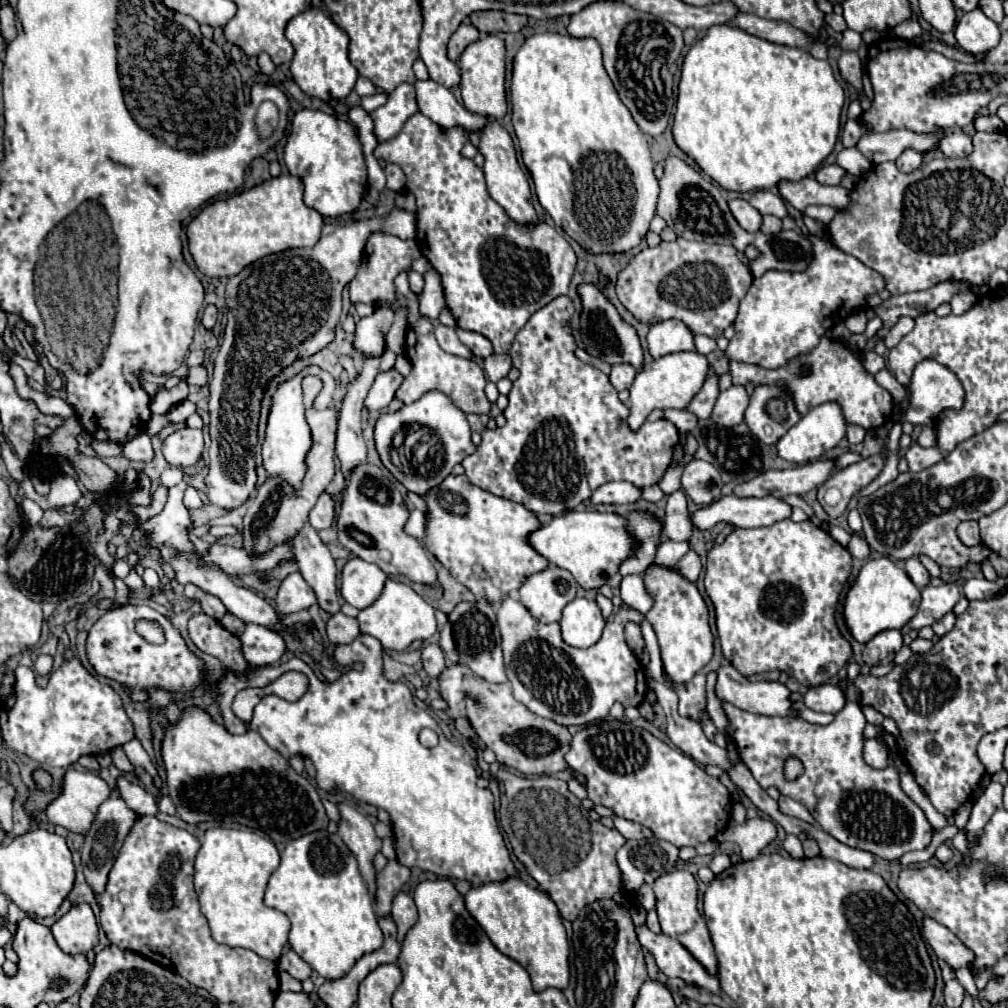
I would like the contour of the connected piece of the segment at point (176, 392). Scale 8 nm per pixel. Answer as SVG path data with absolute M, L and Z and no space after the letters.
M179 381L175 387L171 387L171 389L161 389L157 395L155 395L155 399L153 399L153 403L151 403L151 411L153 413L157 413L157 415L161 415L161 413L167 413L173 405L177 405L177 403L181 403L181 401L185 401L187 399L187 383L185 381Z

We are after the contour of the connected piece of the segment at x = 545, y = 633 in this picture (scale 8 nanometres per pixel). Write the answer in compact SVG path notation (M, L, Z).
M507 597L503 599L499 611L497 611L497 623L501 631L501 647L505 655L505 669L507 669L507 679L513 685L513 695L517 701L521 701L529 711L533 711L539 717L551 719L559 725L587 725L591 721L601 721L609 715L609 709L613 703L621 703L623 707L639 707L647 695L647 677L645 671L639 663L639 659L631 653L631 649L625 643L625 623L635 621L641 623L643 615L637 613L635 609L621 609L617 615L605 623L601 639L589 647L589 649L575 649L567 645L561 639L561 629L559 623L541 623L537 621L519 601Z

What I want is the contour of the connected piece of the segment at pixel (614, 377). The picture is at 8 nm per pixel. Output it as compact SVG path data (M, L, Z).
M613 365L611 373L609 373L609 381L617 391L623 391L623 389L631 387L635 375L637 375L637 371L631 365Z

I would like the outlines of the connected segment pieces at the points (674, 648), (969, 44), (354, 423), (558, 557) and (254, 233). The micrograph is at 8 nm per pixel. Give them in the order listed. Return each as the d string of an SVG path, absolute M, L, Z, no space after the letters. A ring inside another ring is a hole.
M649 567L645 585L655 597L655 605L647 613L647 619L651 621L659 639L665 677L671 683L687 683L713 657L713 635L707 621L707 605L699 595L695 583L685 581L673 569Z
M979 7L965 13L955 27L955 39L957 43L973 53L973 55L983 55L989 49L993 49L999 39L1001 39L1001 31L999 25L995 21L991 21Z
M379 357L363 359L361 373L349 385L343 405L339 409L339 429L337 429L337 457L341 461L341 471L345 475L345 485L349 475L357 465L363 465L367 459L367 447L361 435L361 409L367 397L369 385L379 371Z
M567 511L531 533L529 543L553 565L567 569L583 589L599 589L603 585L609 585L611 589L619 587L623 579L619 565L629 559L635 549L635 539L627 531L627 519L607 511Z
M279 175L249 191L213 201L187 225L189 253L207 277L233 277L249 263L291 247L313 247L319 241L323 217L303 203L303 181Z

